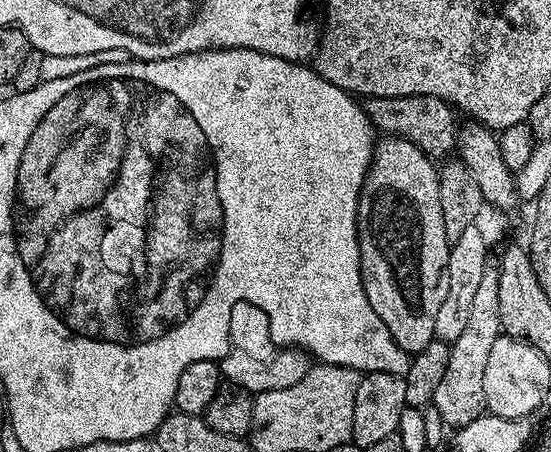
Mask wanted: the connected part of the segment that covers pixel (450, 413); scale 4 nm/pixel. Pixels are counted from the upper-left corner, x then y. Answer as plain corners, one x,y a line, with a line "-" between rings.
487,272
484,280
480,280
480,289
476,291
468,325
464,327
464,333
451,345
448,368
444,368
444,380
440,380
440,385
436,387
434,393
432,404
447,427
467,426
469,422
476,420
478,415
483,413
486,404
484,368
488,365
488,355
492,352
492,344
496,344
496,340
502,333
498,276
497,273

